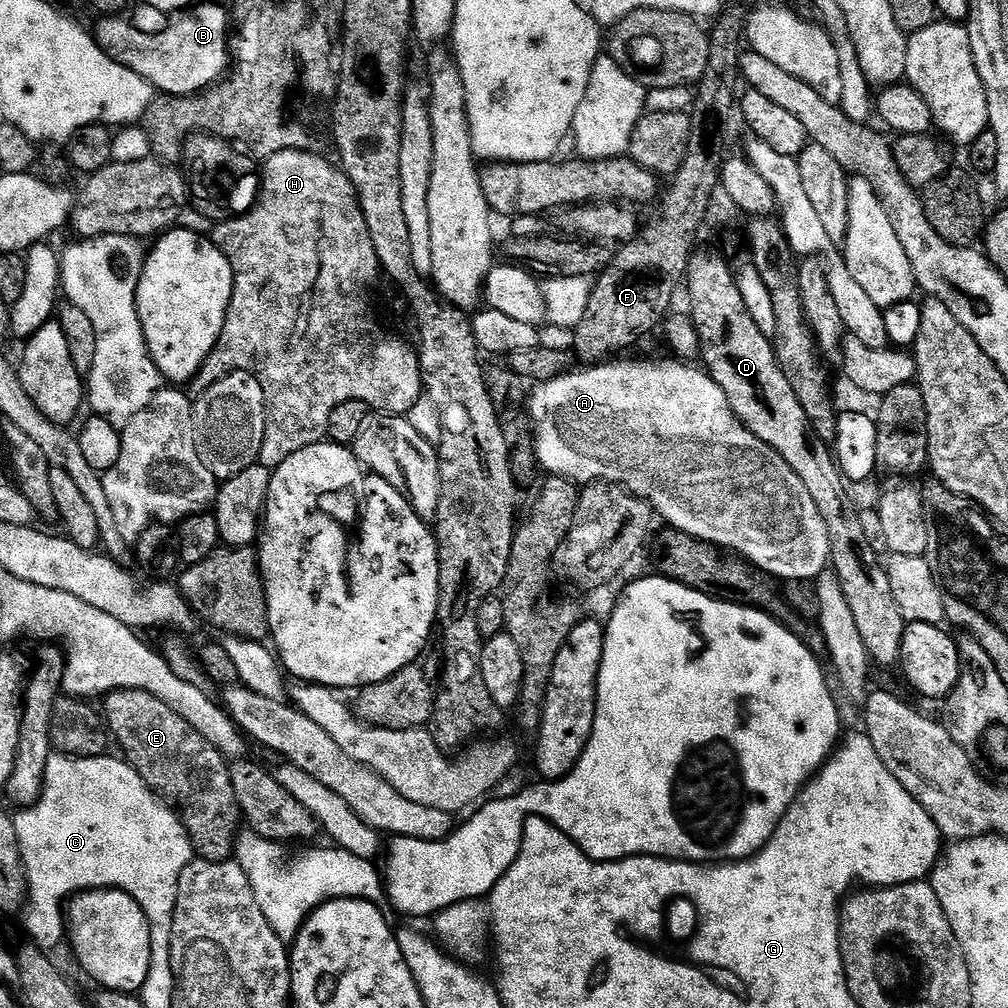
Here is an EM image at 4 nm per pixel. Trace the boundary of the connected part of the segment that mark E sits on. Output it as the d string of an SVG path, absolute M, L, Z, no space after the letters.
M123 688L117 692L107 693L103 699L105 700L102 715L118 748L124 751L121 752L123 759L131 764L132 769L148 783L148 787L156 793L157 797L163 798L169 805L178 809L195 851L205 860L233 859L238 839L236 819L239 821L242 813L236 802L230 764L223 753L208 742L194 726L166 706L162 698L146 690Z

